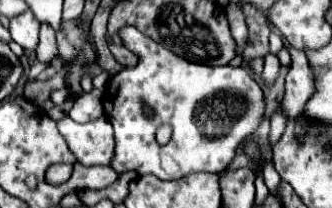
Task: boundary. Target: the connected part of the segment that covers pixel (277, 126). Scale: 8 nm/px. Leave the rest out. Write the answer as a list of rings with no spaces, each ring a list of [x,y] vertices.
[[[277,109],[273,119],[271,119],[271,143],[275,143],[279,139],[279,135],[283,133],[283,129],[285,129],[285,125],[283,125],[285,117],[281,117],[279,113],[281,113],[281,109]]]

